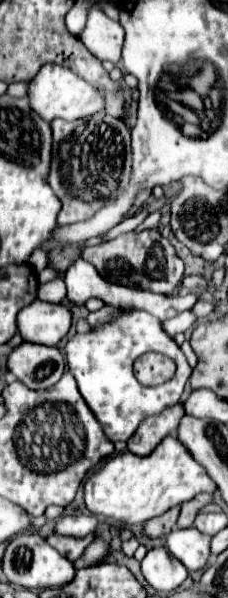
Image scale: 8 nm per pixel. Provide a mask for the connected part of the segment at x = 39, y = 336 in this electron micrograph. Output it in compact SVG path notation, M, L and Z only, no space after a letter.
M35 299L17 315L17 329L23 341L57 345L71 327L71 311L63 305Z

